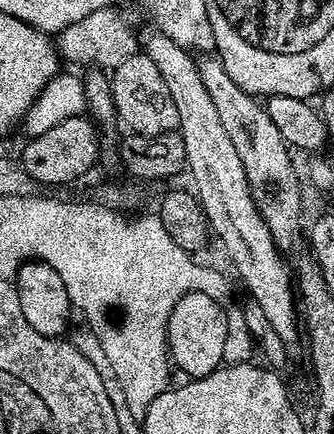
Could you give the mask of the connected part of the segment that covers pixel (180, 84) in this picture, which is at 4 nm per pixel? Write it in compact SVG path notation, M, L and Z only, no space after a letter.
M161 32L153 33L146 38L144 53L150 57L152 64L156 64L156 68L160 68L160 77L164 79L176 104L177 133L184 140L188 175L194 181L193 193L202 205L202 211L206 213L206 221L210 224L213 237L222 241L239 280L250 293L249 297L260 304L262 311L268 315L280 340L294 344L300 338L300 310L296 305L291 267L282 259L285 257L272 240L268 224L264 224L252 200L248 178L244 176L244 166L240 164L240 156L236 156L232 140L228 140L228 132L224 132L224 124L220 124L220 115L212 105L208 88L204 88L204 80L200 80L195 55L182 46L177 46Z

